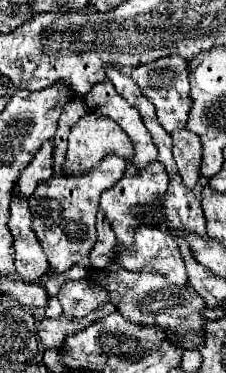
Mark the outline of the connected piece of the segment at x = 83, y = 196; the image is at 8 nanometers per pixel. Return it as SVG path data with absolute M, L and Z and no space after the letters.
M109 155L97 165L97 169L93 169L93 173L89 171L81 177L53 175L49 181L37 185L33 197L29 197L33 231L37 233L37 239L53 271L63 273L89 255L89 251L97 241L95 217L99 211L99 197L103 191L111 189L121 177L123 177L123 159Z

